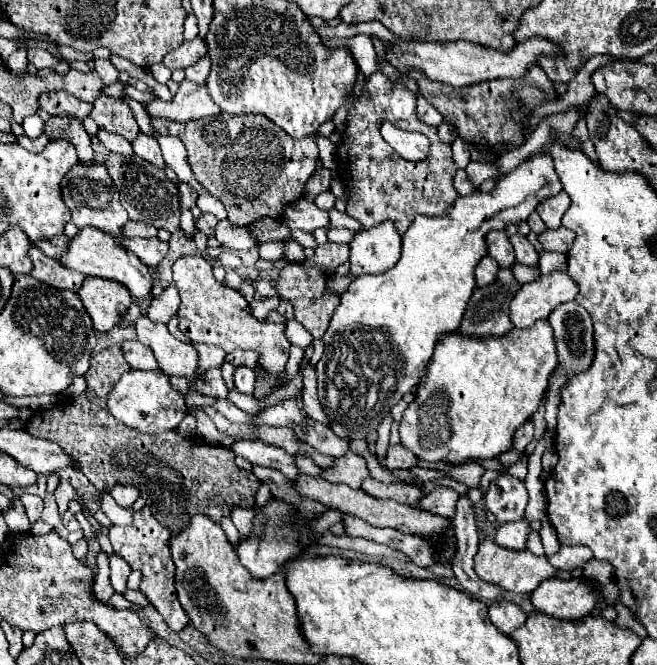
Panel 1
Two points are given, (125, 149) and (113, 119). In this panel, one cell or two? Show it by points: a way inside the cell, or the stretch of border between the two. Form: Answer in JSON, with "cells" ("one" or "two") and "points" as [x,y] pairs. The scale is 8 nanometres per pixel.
{"cells":"two","points":[[100,129],[106,130],[107,132],[112,132],[113,134],[118,134],[119,136],[122,136],[123,138],[126,138],[127,140],[131,141]]}

